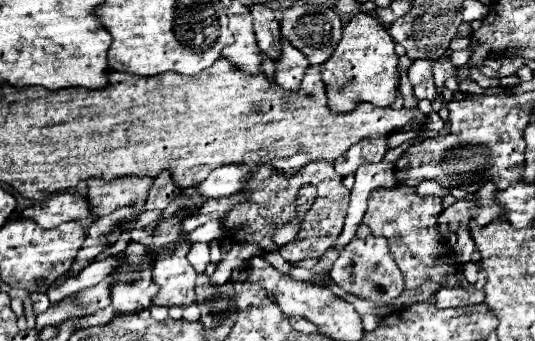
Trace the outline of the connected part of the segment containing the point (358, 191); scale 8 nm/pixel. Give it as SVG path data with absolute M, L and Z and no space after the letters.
M386 162L364 164L364 166L360 166L356 170L354 176L356 176L356 184L354 184L352 194L350 194L350 206L348 206L344 230L338 236L338 240L332 244L332 248L328 248L328 252L314 266L314 272L316 274L328 272L332 268L336 256L340 254L340 248L354 238L356 228L362 222L362 216L366 212L366 200L368 200L370 192L376 190L378 186L398 186L396 176L394 176L394 166L392 164L386 164Z

